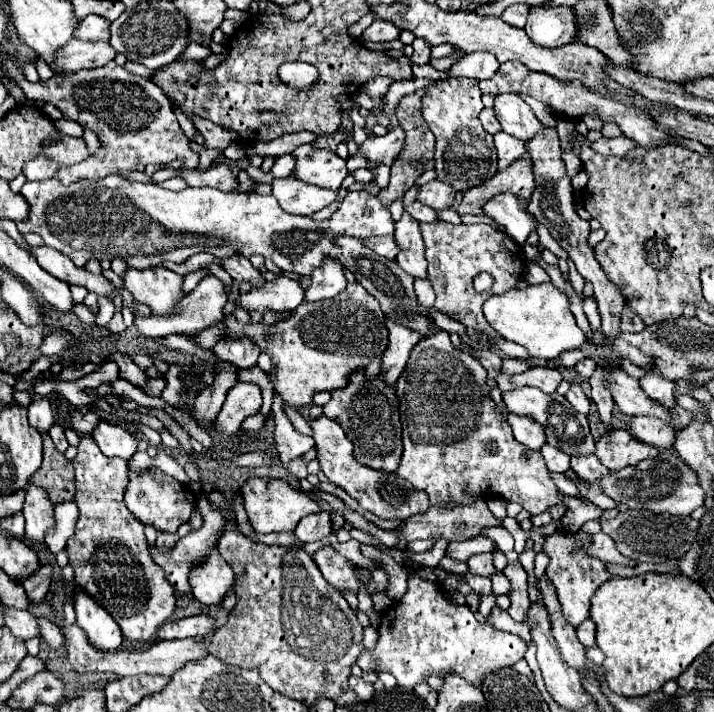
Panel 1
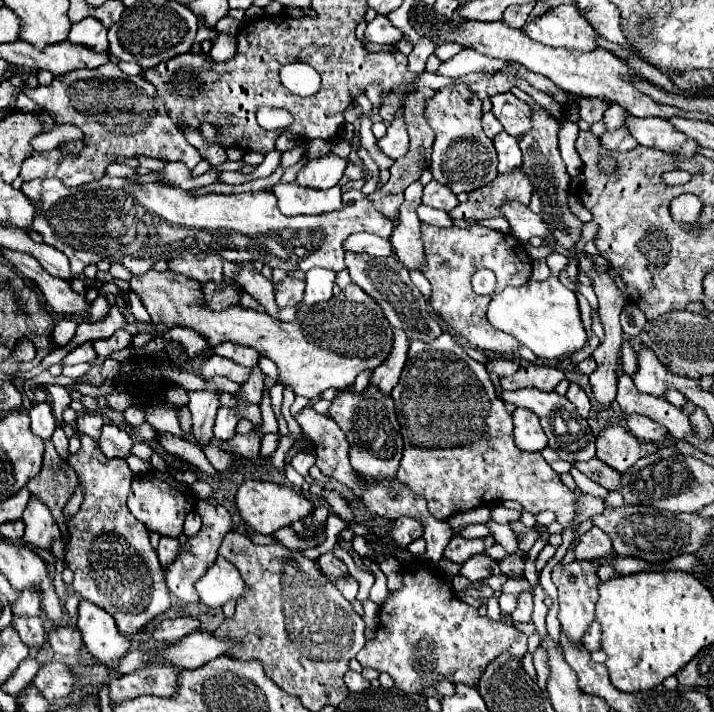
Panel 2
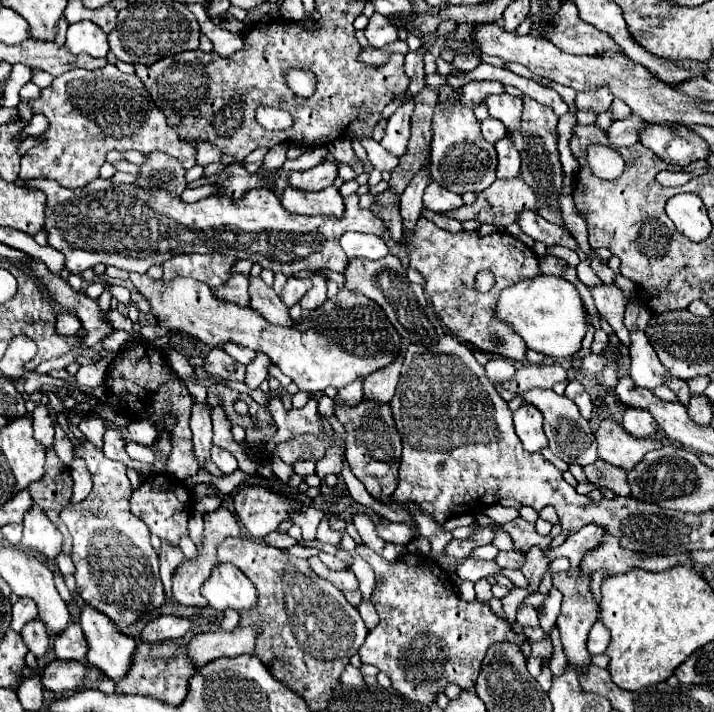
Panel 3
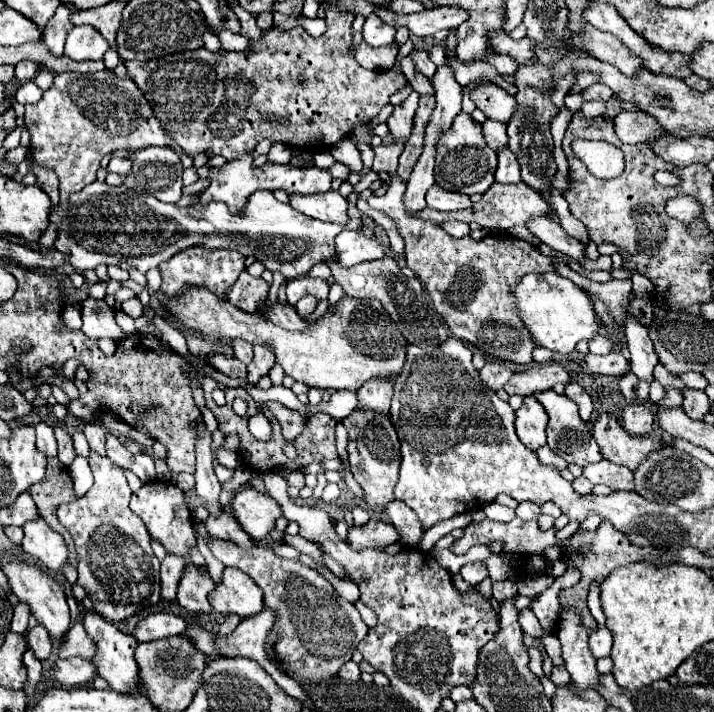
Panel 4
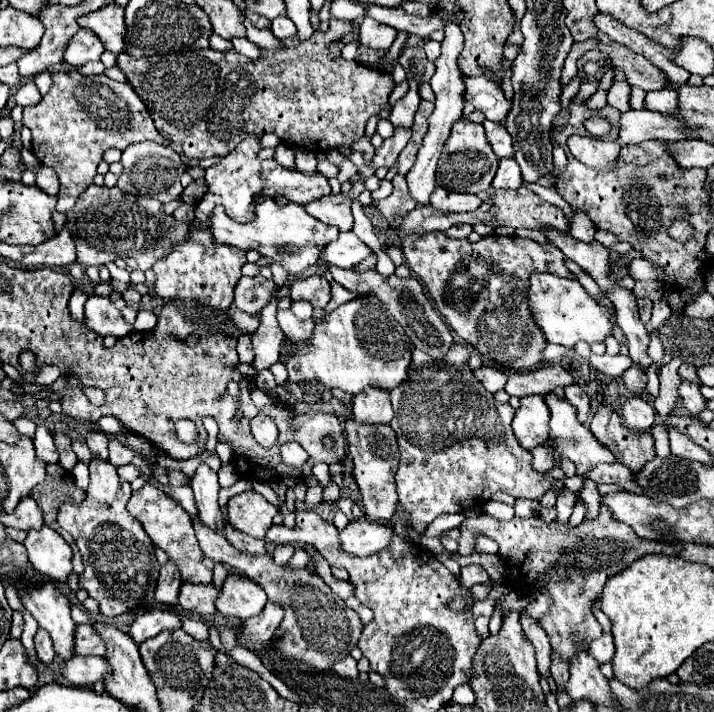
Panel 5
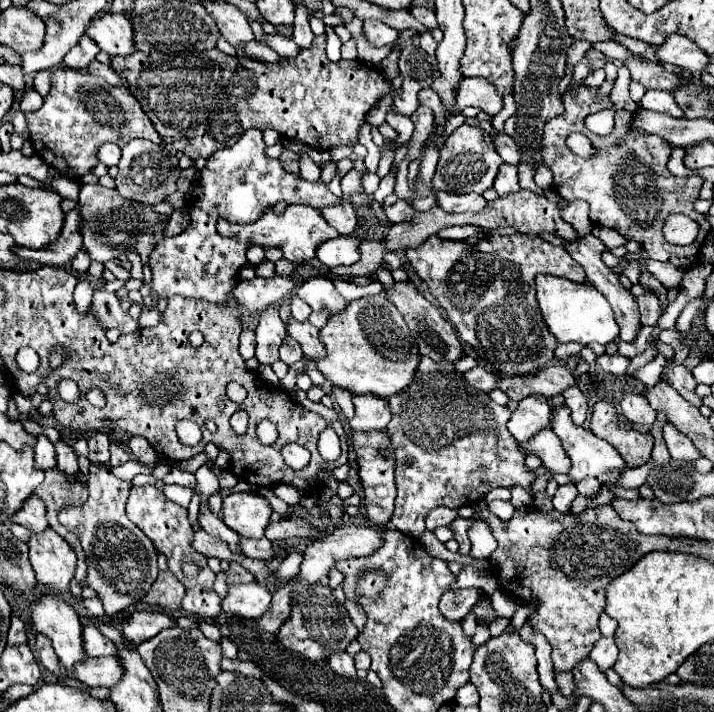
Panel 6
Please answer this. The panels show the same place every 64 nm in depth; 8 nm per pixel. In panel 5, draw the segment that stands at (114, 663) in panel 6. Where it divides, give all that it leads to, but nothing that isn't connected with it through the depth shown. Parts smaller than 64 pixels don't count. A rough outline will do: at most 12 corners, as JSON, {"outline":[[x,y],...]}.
{"outline":[[72,656],[60,672],[72,686],[92,686],[108,674],[98,656]]}

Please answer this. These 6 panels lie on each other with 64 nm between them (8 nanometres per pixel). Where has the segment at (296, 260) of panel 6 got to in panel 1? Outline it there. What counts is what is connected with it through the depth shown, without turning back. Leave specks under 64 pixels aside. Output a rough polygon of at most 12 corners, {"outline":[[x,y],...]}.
{"outline":[[122,176],[26,182],[20,234],[78,268],[260,254],[310,276],[340,234],[394,232],[348,190],[328,220],[276,198]]}

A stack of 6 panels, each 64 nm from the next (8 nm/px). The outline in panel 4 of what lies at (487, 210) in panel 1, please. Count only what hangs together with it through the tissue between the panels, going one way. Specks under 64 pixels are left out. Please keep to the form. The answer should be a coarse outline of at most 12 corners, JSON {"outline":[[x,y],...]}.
{"outline":[[548,216],[532,218],[526,228],[540,242],[576,260],[584,244]]}

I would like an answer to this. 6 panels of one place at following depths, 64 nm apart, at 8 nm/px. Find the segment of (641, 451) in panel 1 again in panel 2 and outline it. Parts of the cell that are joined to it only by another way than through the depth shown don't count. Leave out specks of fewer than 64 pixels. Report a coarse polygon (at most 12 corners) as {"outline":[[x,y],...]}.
{"outline":[[616,424],[596,438],[596,458],[626,472],[656,444],[642,442]]}

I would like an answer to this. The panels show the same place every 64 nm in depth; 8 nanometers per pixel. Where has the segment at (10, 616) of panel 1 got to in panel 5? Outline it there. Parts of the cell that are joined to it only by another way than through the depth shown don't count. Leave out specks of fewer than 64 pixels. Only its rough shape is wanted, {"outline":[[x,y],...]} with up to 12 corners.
{"outline":[[38,630],[34,646],[40,662],[48,664],[54,658],[50,634]]}

